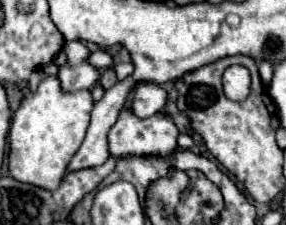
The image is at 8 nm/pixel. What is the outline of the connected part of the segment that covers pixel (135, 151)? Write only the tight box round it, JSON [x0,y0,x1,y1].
[109,109,179,159]

